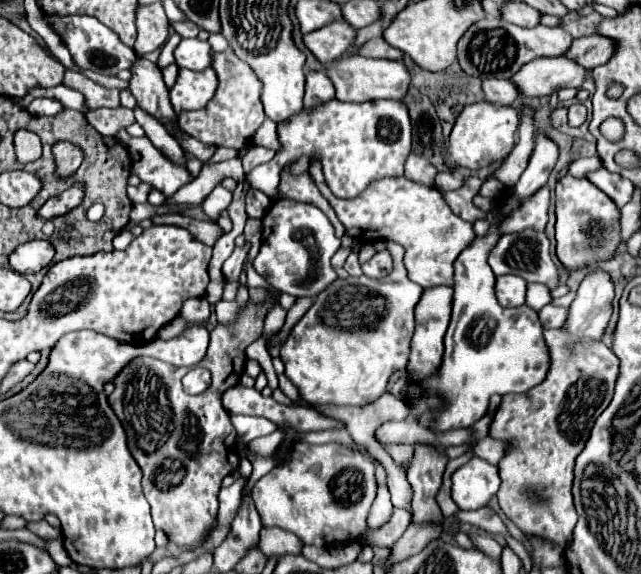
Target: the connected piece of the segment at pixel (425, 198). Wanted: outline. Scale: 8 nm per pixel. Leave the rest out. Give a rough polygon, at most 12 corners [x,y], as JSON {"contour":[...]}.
{"contour":[[310,176],[346,234],[390,238],[422,288],[454,286],[476,238],[432,186],[372,182],[336,198]]}

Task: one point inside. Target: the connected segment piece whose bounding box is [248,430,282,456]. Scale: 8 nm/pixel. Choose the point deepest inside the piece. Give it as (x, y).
(266, 445)

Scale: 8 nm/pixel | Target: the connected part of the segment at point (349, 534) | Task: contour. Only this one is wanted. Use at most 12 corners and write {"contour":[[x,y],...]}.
{"contour":[[296,442],[254,484],[264,526],[312,546],[366,532],[362,448]]}

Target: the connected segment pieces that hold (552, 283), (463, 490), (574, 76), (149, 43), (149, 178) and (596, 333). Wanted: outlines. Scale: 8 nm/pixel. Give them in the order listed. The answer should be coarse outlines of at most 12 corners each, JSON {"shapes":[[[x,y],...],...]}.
{"shapes":[[[504,234],[488,254],[496,276],[558,286],[546,234]],[[474,456],[452,474],[452,500],[478,510],[498,492],[498,468]],[[568,56],[536,58],[514,84],[526,98],[580,88],[590,74]],[[160,2],[138,6],[136,54],[168,40],[170,24]],[[146,136],[116,138],[138,150],[132,174],[164,196],[194,180]],[[588,274],[562,328],[600,340],[612,316],[614,286]]]}

